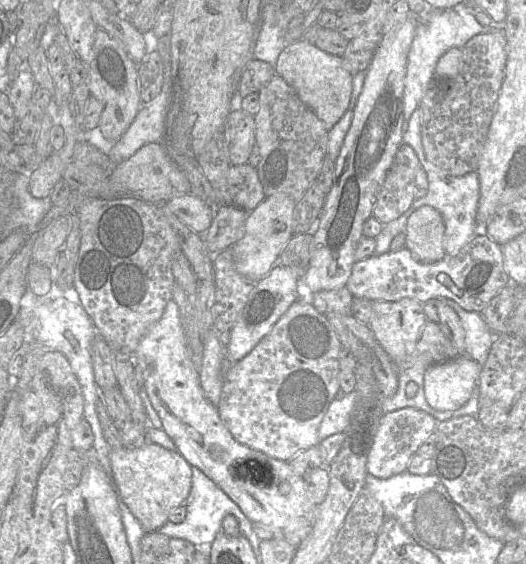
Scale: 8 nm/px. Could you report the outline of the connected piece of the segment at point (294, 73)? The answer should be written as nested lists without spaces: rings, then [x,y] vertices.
[[[300,39],[287,43],[280,53],[275,73],[282,77],[330,130],[347,111],[352,94],[353,75],[344,68],[342,57],[328,54],[313,43]]]

